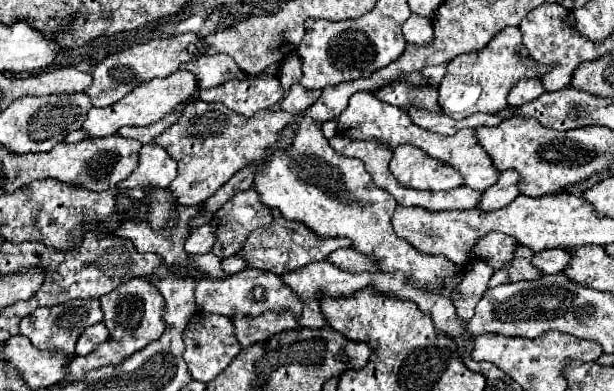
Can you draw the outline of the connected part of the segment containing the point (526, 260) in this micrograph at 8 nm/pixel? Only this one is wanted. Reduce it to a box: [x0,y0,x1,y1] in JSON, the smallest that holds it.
[490,246,542,286]

